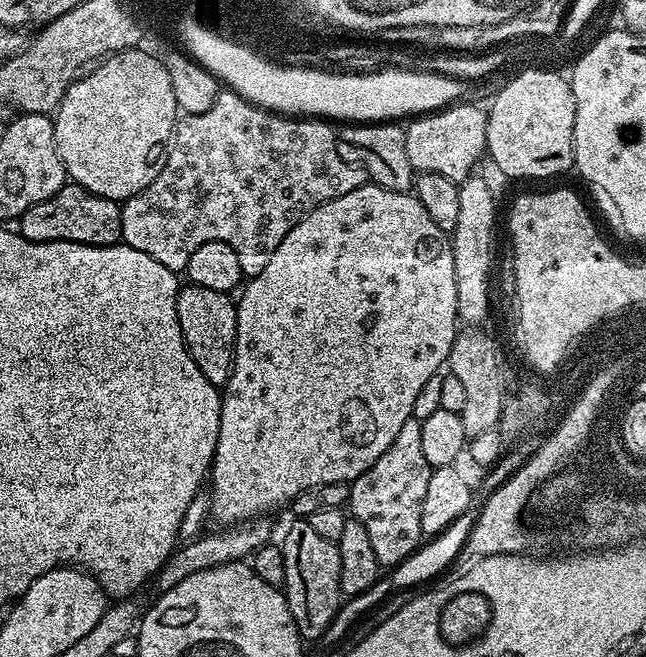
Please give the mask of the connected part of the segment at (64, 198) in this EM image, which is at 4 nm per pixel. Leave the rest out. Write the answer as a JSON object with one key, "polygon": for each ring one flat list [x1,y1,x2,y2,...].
{"polygon":[[65,183,46,202,38,202,18,218,18,231,21,236,34,242,78,242,106,246,121,243,122,214,121,205,110,198,102,198,81,184]]}

